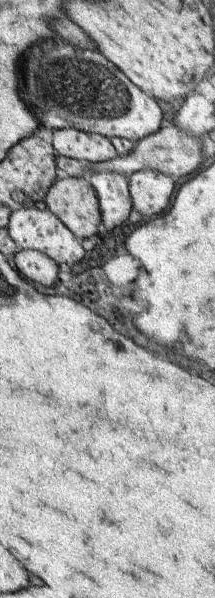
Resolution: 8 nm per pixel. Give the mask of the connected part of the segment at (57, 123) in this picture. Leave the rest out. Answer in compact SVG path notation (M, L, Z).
M63 38L45 40L37 46L31 46L25 54L25 104L39 118L38 122L45 128L77 129L86 133L97 133L104 137L119 137L138 141L156 133L161 128L163 113L155 99L144 93L120 68L97 50L73 48Z

